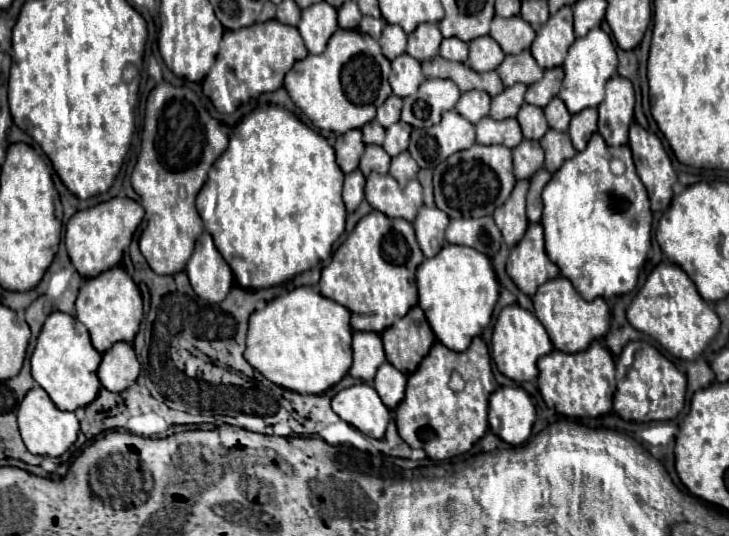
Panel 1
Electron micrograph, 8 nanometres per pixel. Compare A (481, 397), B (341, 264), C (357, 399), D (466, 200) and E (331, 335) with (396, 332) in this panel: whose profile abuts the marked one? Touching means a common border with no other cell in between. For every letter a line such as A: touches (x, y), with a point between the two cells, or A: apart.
A: touches (422, 359)
B: touches (400, 317)
C: apart
D: apart
E: apart

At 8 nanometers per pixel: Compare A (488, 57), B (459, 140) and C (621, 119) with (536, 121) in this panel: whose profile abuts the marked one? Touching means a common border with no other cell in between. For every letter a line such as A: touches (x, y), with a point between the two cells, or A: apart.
A: apart
B: apart
C: apart

